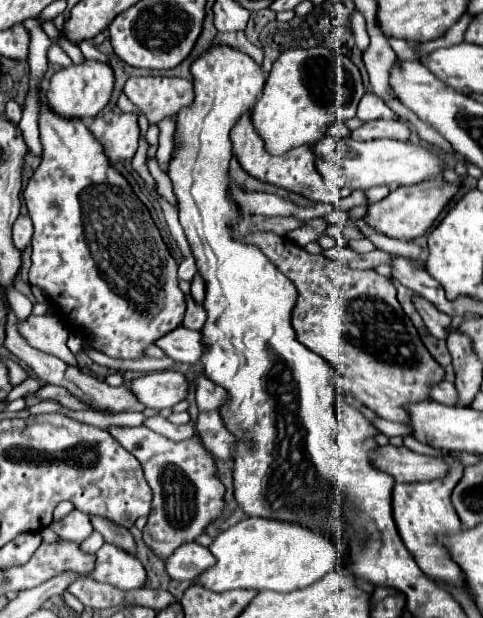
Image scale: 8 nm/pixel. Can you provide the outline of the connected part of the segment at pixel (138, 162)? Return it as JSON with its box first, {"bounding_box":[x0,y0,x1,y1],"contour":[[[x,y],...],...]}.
{"bounding_box":[131,134,157,196],"contour":[[[140,134],[139,152],[137,152],[137,154],[135,154],[135,158],[131,160],[131,164],[133,164],[133,168],[135,168],[135,170],[141,174],[141,178],[145,180],[145,186],[149,188],[151,196],[155,196],[155,194],[157,194],[157,192],[155,192],[155,180],[153,180],[153,176],[151,176],[151,174],[149,174],[149,170],[147,170],[145,158],[147,158],[147,142],[145,142],[143,134]]]}

